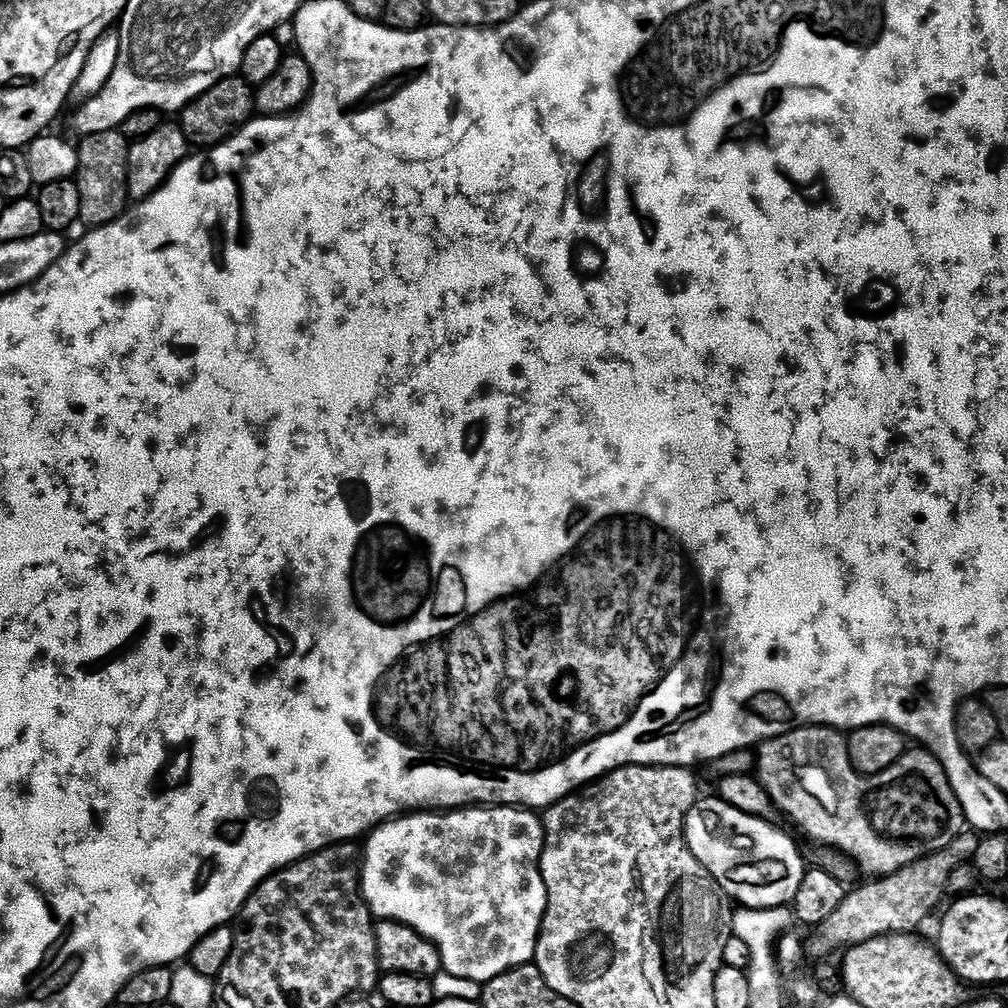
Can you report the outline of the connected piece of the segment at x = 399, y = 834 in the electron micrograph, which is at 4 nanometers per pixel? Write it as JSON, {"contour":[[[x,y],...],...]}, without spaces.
{"contour":[[[495,805],[481,807],[479,811],[472,806],[459,810],[416,810],[393,818],[379,828],[373,828],[367,840],[368,845],[363,845],[362,848],[360,890],[373,917],[377,921],[402,922],[418,930],[418,934],[426,937],[440,952],[440,962],[445,973],[473,980],[483,986],[499,976],[498,968],[492,968],[488,964],[468,966],[462,942],[456,946],[460,934],[456,936],[454,932],[450,932],[444,946],[444,920],[446,914],[454,910],[446,906],[454,902],[458,904],[458,892],[460,908],[468,908],[468,916],[476,916],[476,912],[480,912],[484,904],[500,904],[500,920],[492,920],[492,928],[496,928],[496,932],[492,932],[492,940],[488,940],[488,944],[532,944],[537,948],[548,895],[541,872],[541,855],[545,846],[544,823],[531,809],[517,805]]]}

